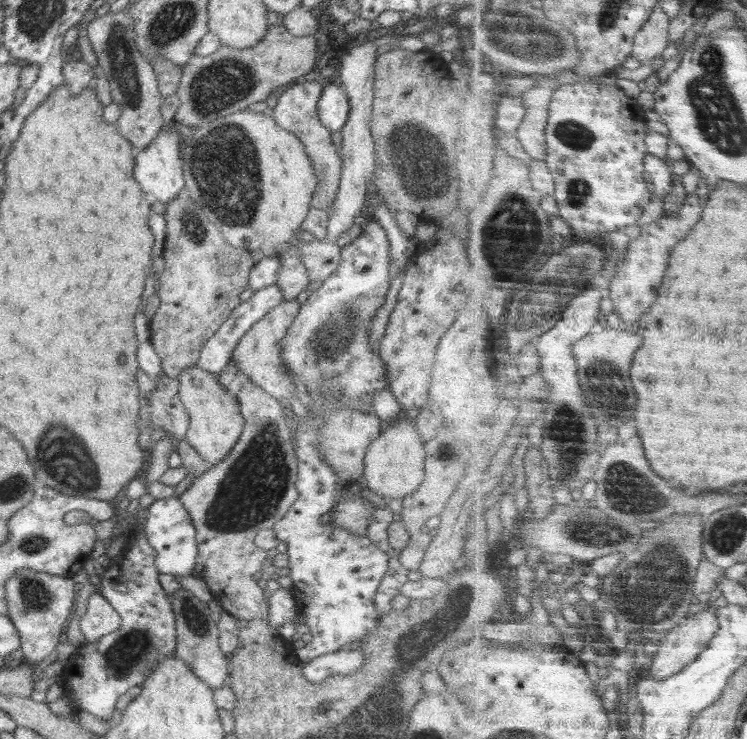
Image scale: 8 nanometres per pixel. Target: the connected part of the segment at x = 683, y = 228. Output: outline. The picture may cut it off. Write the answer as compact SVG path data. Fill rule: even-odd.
M689 193L685 205L674 214L666 214L664 218L654 224L644 225L644 232L631 243L627 252L627 259L622 263L617 274L609 283L608 296L614 303L613 312L622 319L626 328L640 322L644 314L650 312L650 308L656 304L660 288L664 284L664 276L670 268L670 256L672 250L688 238L688 234L696 228L696 224L702 220L704 204L696 193Z

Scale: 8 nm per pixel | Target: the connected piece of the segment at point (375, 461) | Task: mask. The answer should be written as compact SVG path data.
M404 411L399 412L398 418L389 423L389 427L380 434L374 442L368 445L365 459L363 476L365 478L365 485L372 492L383 496L384 500L389 503L393 498L396 500L404 500L405 496L412 494L422 484L425 472L425 450L423 442L418 436L418 431L413 419L409 419Z

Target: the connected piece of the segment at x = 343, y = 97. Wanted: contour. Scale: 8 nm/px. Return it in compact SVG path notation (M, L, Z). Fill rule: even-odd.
M332 81L323 88L317 104L319 121L331 132L338 132L345 125L349 113L349 98L344 87Z

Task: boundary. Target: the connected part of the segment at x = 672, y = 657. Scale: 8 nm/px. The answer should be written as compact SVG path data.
M712 607L712 609L700 611L689 617L685 623L682 623L682 626L667 632L660 641L657 654L650 658L648 672L652 673L658 680L665 681L696 662L698 657L709 648L710 642L714 640L716 633L721 629L718 609Z

